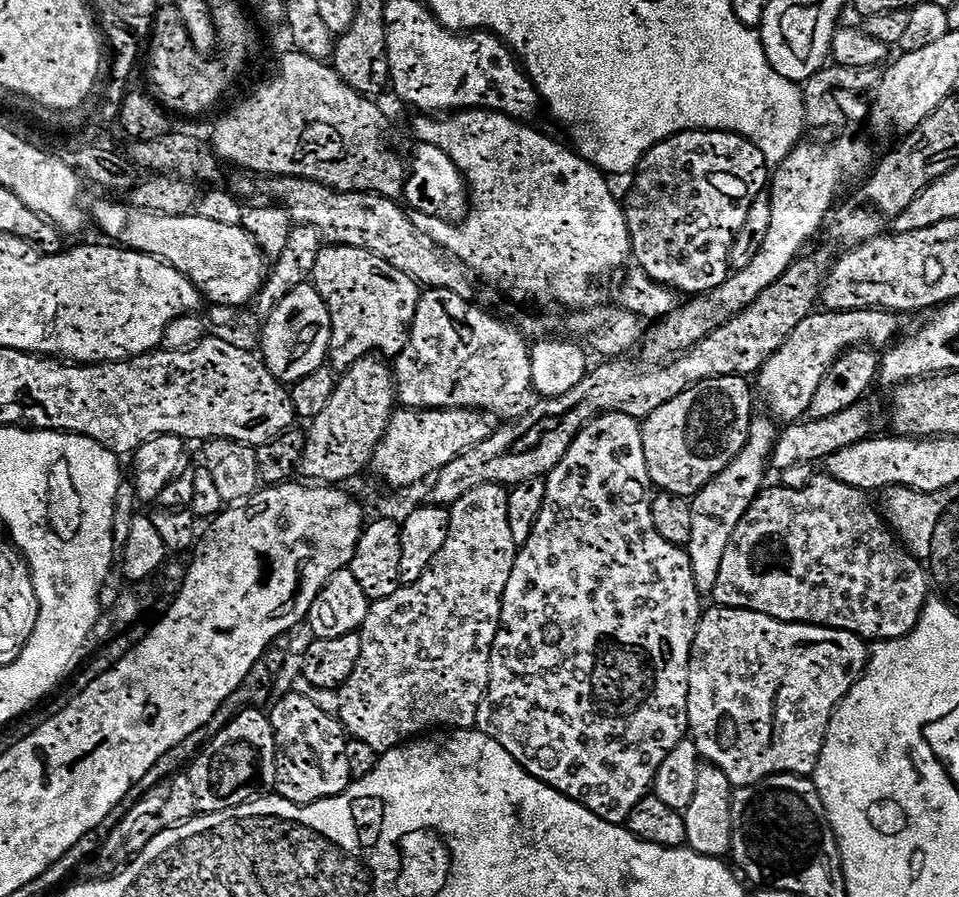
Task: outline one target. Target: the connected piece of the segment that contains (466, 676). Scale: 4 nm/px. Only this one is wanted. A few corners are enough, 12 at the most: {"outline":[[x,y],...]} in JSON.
{"outline":[[509,489],[371,601],[338,690],[383,754],[472,730],[518,545]]}

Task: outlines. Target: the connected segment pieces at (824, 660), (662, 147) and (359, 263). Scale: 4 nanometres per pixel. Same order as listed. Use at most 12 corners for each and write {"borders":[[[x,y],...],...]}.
{"borders":[[[701,615],[687,731],[733,789],[811,777],[853,632]],[[689,130],[636,166],[631,259],[688,298],[726,283],[770,166]],[[321,247],[327,363],[400,355],[420,284],[366,249]]]}

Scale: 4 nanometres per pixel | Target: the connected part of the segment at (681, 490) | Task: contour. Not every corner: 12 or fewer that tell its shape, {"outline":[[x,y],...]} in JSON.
{"outline":[[753,385],[690,386],[640,433],[653,485],[693,498],[748,441]]}

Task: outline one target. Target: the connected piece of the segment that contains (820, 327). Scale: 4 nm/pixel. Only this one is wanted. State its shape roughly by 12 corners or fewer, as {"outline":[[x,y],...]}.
{"outline":[[882,308],[813,311],[759,370],[769,415],[808,413],[841,353],[901,335]]}

